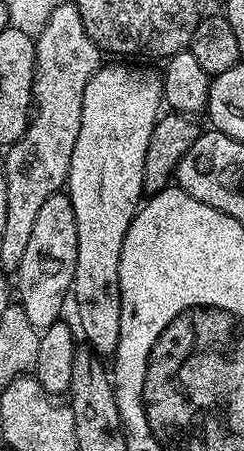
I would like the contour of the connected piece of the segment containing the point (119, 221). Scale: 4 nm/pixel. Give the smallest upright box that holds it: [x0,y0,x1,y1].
[66,61,164,357]

